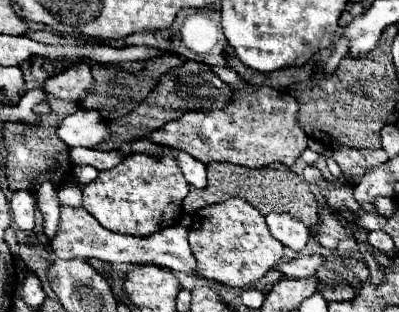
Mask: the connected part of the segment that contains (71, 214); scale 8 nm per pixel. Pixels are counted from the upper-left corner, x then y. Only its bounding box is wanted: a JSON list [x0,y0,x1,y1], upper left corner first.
[50,206,196,276]

